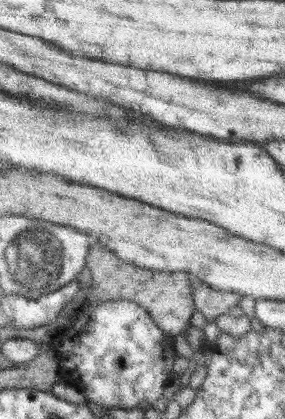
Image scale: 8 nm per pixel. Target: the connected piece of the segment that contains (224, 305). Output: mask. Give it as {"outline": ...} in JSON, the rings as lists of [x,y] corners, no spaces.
{"outline":[[[199,279],[192,282],[191,291],[194,297],[194,306],[203,313],[208,322],[215,321],[219,315],[229,314],[232,307],[239,306],[243,296],[237,292],[212,288]]]}

